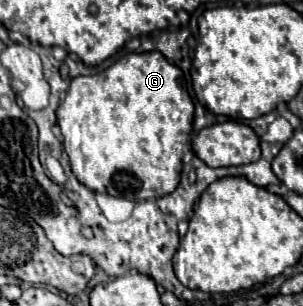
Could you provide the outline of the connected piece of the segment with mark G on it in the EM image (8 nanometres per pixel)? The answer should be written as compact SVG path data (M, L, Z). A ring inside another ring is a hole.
M160 51L128 53L106 71L74 77L56 111L56 117L76 179L92 191L130 201L164 197L172 193L180 181L182 155L190 143L194 119L194 103L182 81L182 71L168 63Z

